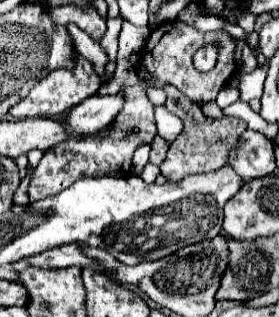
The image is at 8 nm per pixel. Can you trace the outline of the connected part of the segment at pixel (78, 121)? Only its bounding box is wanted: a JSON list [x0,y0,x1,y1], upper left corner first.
[65,93,123,133]

